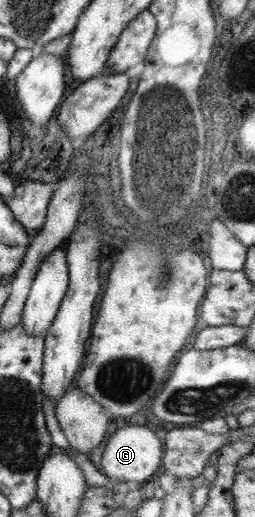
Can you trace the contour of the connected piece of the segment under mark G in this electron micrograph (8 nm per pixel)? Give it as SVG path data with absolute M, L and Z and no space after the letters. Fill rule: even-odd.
M125 426L117 428L105 443L100 464L105 476L134 486L155 481L161 472L162 456L162 441L157 432L145 426Z

